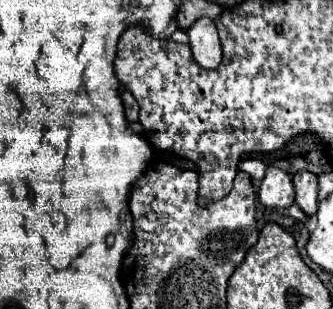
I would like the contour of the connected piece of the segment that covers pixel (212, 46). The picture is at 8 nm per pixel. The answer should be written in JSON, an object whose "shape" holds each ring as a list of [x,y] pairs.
{"shape":[[[208,17],[198,19],[188,29],[188,35],[190,35],[190,51],[196,59],[196,63],[202,65],[204,69],[218,67],[222,61],[222,47],[220,47],[220,39],[218,39],[214,21]]]}

